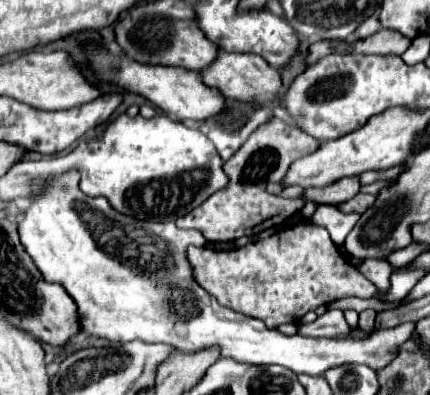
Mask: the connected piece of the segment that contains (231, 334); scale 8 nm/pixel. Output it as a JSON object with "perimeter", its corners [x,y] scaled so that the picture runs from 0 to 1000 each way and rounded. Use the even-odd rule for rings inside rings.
{"perimeter":[[[163,433],[144,448],[121,453],[107,468],[102,489],[93,489],[74,509],[74,519],[56,534],[56,554],[42,575],[47,610],[60,625],[60,635],[70,641],[70,651],[79,656],[84,676],[98,686],[102,706],[121,711],[121,716],[140,716],[153,732],[153,742],[163,742],[172,767],[181,772],[181,792],[191,797],[191,833],[205,848],[228,848],[228,853],[274,863],[274,868],[293,868],[307,858],[326,858],[340,868],[391,868],[391,873],[405,873],[414,889],[460,889],[460,884],[474,884],[488,873],[512,873],[516,904],[540,904],[558,919],[656,924],[656,929],[679,934],[688,949],[707,944],[707,949],[740,954],[740,949],[753,949],[763,934],[791,929],[791,924],[856,924],[870,939],[888,939],[921,909],[930,873],[944,868],[944,858],[963,838],[963,818],[944,818],[944,823],[926,823],[912,833],[870,838],[851,858],[726,858],[726,853],[707,853],[698,843],[665,853],[665,848],[647,843],[642,833],[623,833],[609,813],[600,813],[591,803],[577,803],[577,797],[516,777],[484,737],[474,737],[447,706],[451,691],[447,691],[447,671],[433,651],[433,630],[437,630],[437,620],[451,620],[451,625],[474,620],[474,600],[460,585],[419,580],[405,565],[349,565],[344,585],[377,600],[395,620],[395,635],[400,635],[395,661],[405,661],[405,691],[377,691],[377,701],[330,701],[330,691],[321,691],[316,681],[293,676],[284,661],[256,651],[233,625],[223,625],[223,605],[219,605],[219,549],[223,544],[242,544],[265,559],[288,559],[288,544],[265,534],[260,519],[251,514],[251,504],[242,504],[242,499],[214,504],[214,499],[195,494],[181,478],[181,438]],[[395,722],[433,722],[433,732],[451,732],[451,762],[460,762],[460,803],[451,803],[451,813],[395,813],[395,772],[386,772],[386,732],[395,732]]]}

